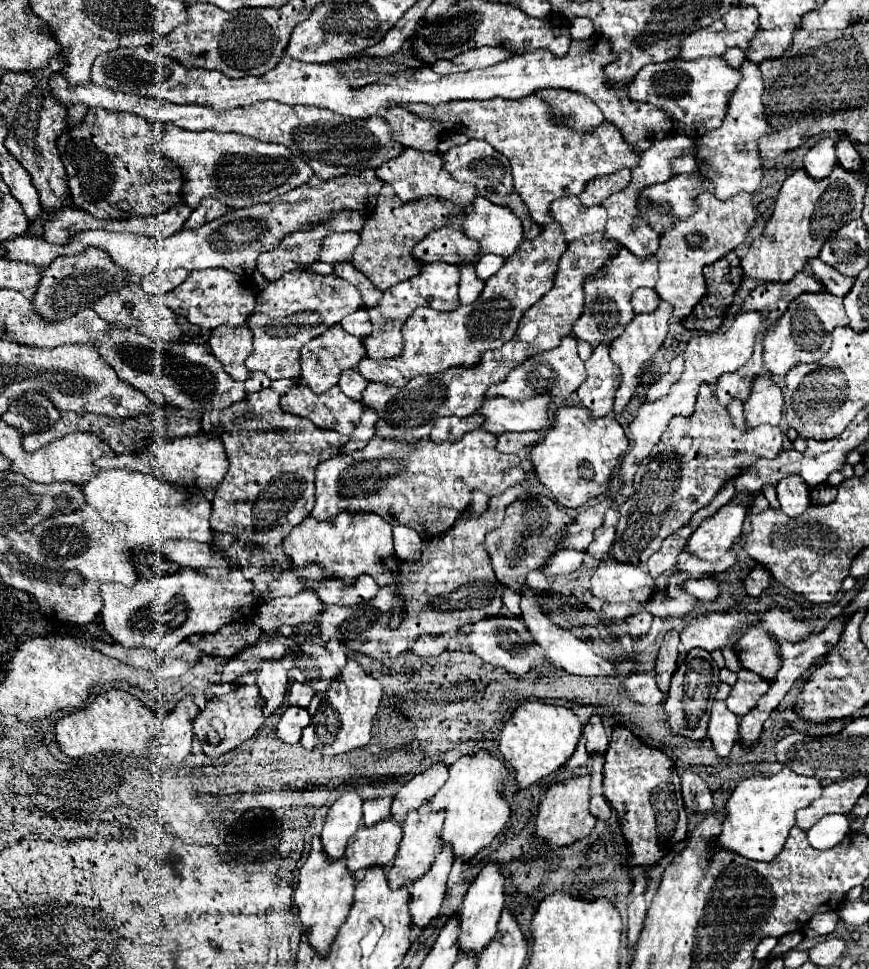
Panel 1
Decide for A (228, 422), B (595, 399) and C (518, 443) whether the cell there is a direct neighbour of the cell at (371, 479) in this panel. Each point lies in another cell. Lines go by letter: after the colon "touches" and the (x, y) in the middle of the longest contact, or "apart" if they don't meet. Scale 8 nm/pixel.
A: touches (314, 480)
B: apart
C: touches (503, 452)

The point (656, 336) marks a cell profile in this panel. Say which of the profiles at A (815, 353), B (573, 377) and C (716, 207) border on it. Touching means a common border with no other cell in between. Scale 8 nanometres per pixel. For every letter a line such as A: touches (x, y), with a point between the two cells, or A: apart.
A: apart
B: apart
C: touches (669, 303)

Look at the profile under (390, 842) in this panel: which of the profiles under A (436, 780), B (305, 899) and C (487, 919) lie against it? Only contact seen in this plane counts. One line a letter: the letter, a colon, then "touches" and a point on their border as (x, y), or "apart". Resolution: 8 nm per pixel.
A: touches (396, 820)
B: touches (347, 867)
C: apart

